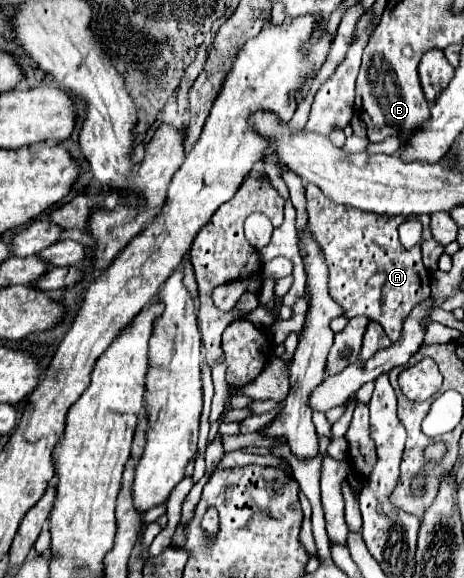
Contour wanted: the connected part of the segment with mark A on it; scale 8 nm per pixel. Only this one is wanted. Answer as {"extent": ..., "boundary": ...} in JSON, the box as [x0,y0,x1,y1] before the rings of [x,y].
{"extent":[307,183,431,341],"boundary":[[[311,183],[307,185],[307,215],[311,235],[327,261],[331,297],[345,309],[347,317],[371,317],[385,329],[391,341],[397,341],[411,309],[431,293],[431,275],[421,261],[421,245],[405,249],[399,241],[397,227],[405,217],[377,215],[351,205],[337,205]]]}

